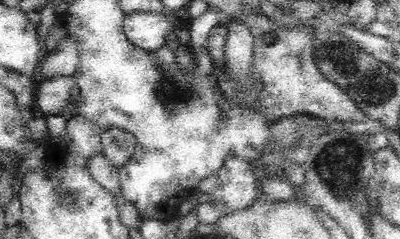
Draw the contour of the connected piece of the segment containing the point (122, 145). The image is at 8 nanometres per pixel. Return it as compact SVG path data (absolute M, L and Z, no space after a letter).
M109 128L100 135L103 154L114 167L122 167L138 149L137 139L119 128Z

